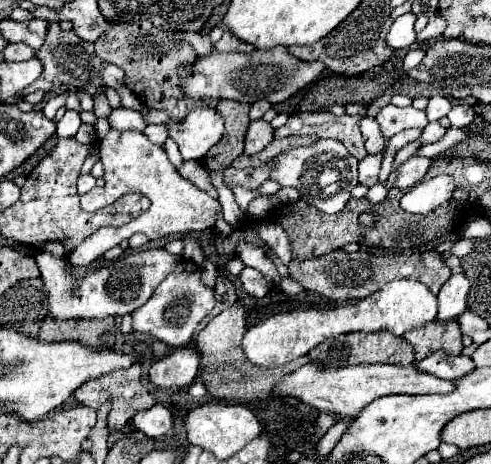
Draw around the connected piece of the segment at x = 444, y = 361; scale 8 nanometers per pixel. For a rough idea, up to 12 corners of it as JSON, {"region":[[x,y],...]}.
{"region":[[444,351],[416,365],[440,379],[462,379],[474,371],[472,357],[452,357]]}

